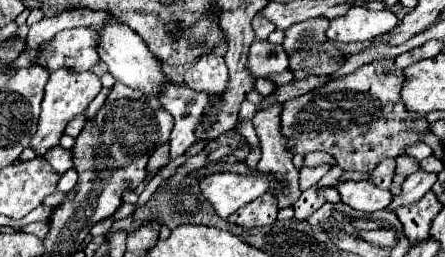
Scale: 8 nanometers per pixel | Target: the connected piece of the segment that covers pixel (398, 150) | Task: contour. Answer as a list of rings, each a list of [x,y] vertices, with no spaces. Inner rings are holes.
[[[383,58],[383,60],[363,64],[353,74],[327,82],[303,96],[297,96],[285,102],[281,112],[281,126],[283,126],[283,134],[289,140],[289,150],[293,154],[323,150],[323,152],[329,152],[343,170],[355,170],[355,172],[373,170],[381,160],[401,156],[409,146],[419,144],[421,138],[429,134],[427,118],[417,116],[417,112],[409,112],[405,108],[399,96],[403,82],[405,82],[405,76],[403,76],[403,70],[395,66],[395,58]]]

